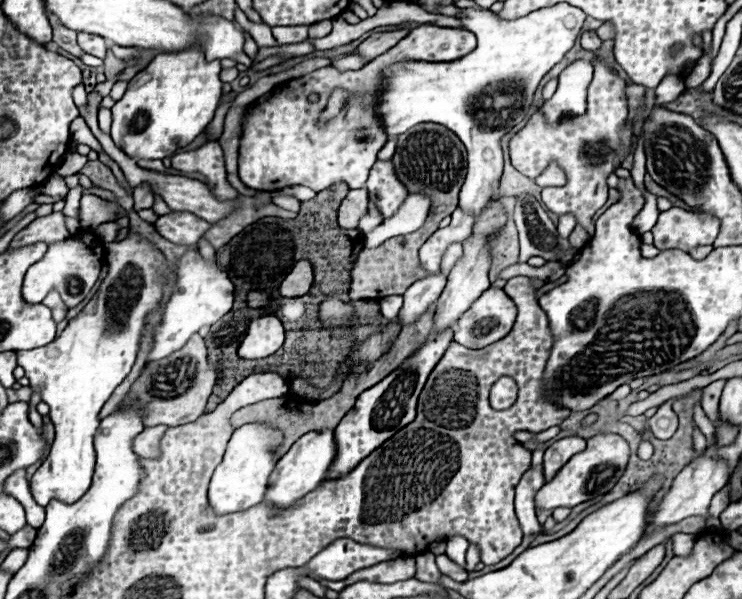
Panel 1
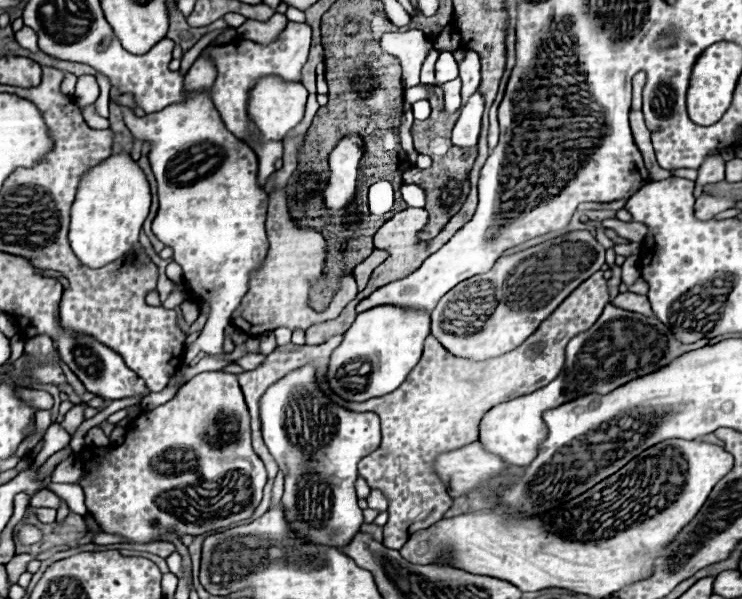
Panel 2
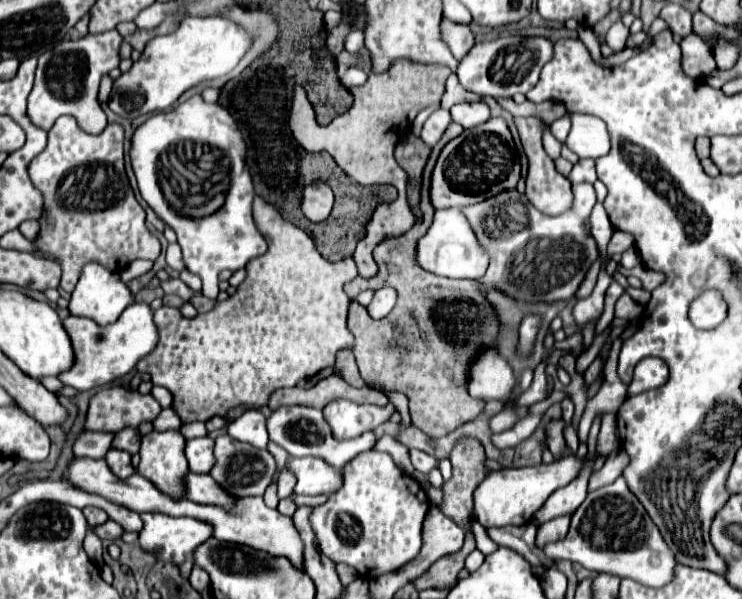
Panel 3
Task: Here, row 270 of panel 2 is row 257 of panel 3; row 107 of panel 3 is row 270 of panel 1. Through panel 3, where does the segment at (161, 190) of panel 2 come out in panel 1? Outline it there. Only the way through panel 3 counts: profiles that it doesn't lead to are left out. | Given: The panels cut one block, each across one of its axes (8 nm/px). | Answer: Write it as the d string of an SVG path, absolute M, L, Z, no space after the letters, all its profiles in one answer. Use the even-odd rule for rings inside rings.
M188 250L178 262L176 290L164 308L160 326L156 326L156 330L154 330L156 342L148 354L148 362L160 360L160 358L180 350L186 344L186 340L194 332L198 332L202 326L206 326L206 324L212 326L224 314L228 314L232 310L232 302L234 302L234 284L230 282L226 272L220 270L216 266L216 262L212 262L212 264L206 262L196 250Z

